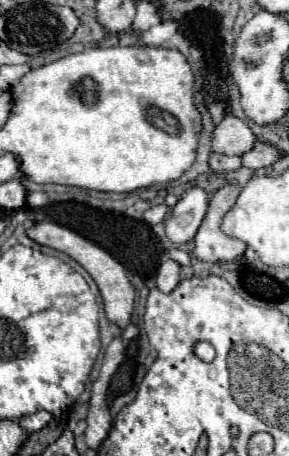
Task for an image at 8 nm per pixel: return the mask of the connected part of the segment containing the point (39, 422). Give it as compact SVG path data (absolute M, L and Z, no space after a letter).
M36 412L36 414L22 416L18 422L26 432L36 432L36 430L42 430L50 422L50 418L52 418L50 412Z

